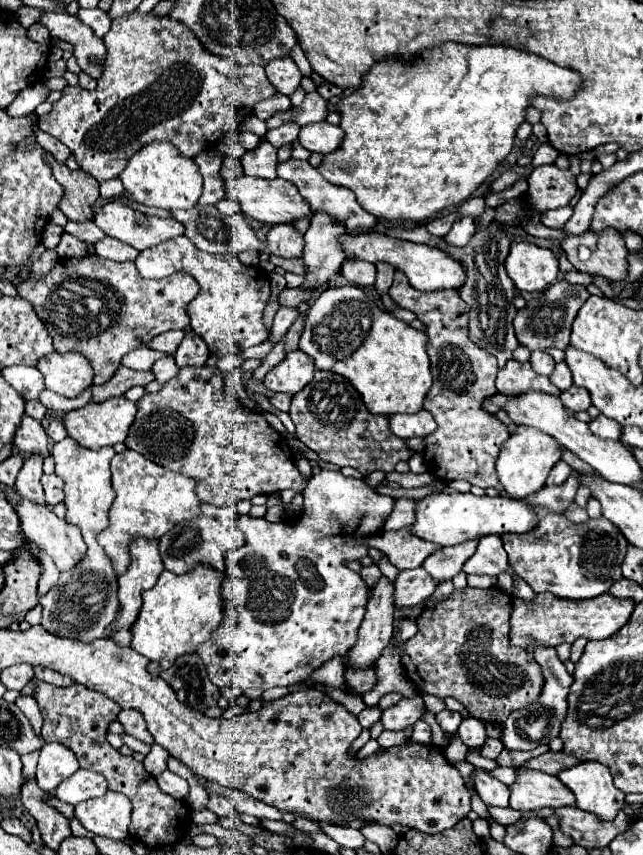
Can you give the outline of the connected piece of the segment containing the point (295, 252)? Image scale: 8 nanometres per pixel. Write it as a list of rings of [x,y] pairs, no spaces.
[[[291,223],[273,225],[273,227],[269,229],[265,241],[267,241],[265,249],[267,249],[269,253],[275,253],[275,255],[285,257],[285,259],[301,257],[303,235],[299,235]]]

